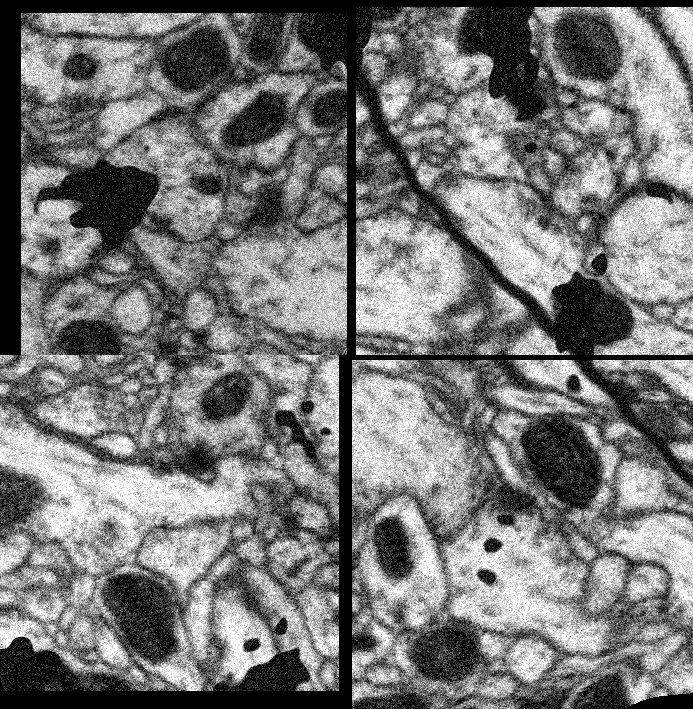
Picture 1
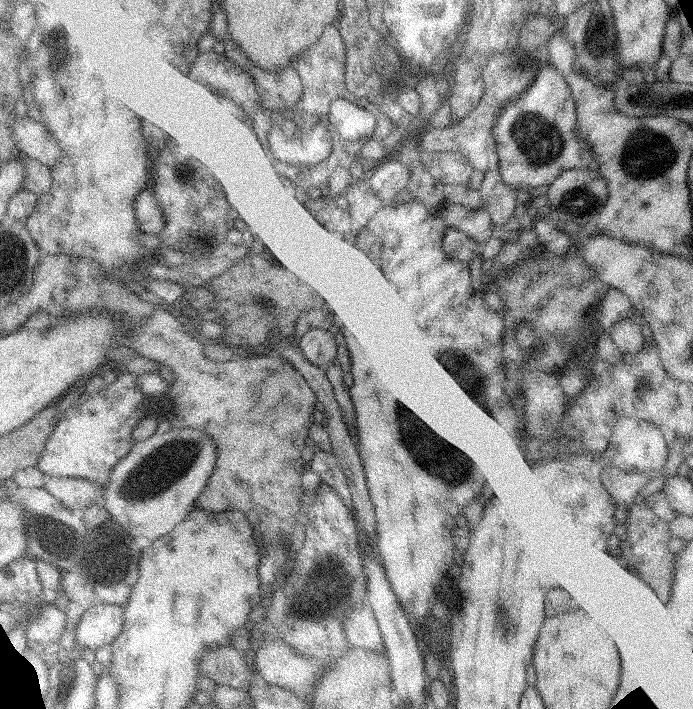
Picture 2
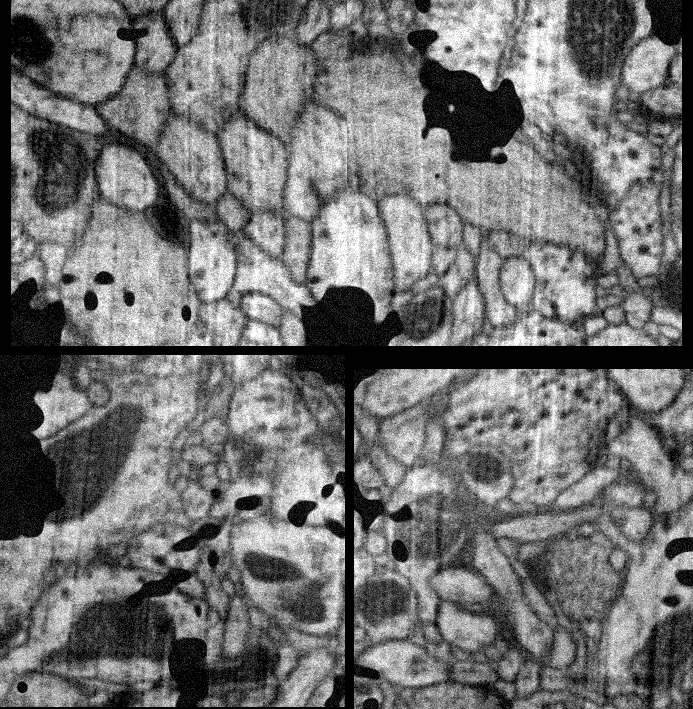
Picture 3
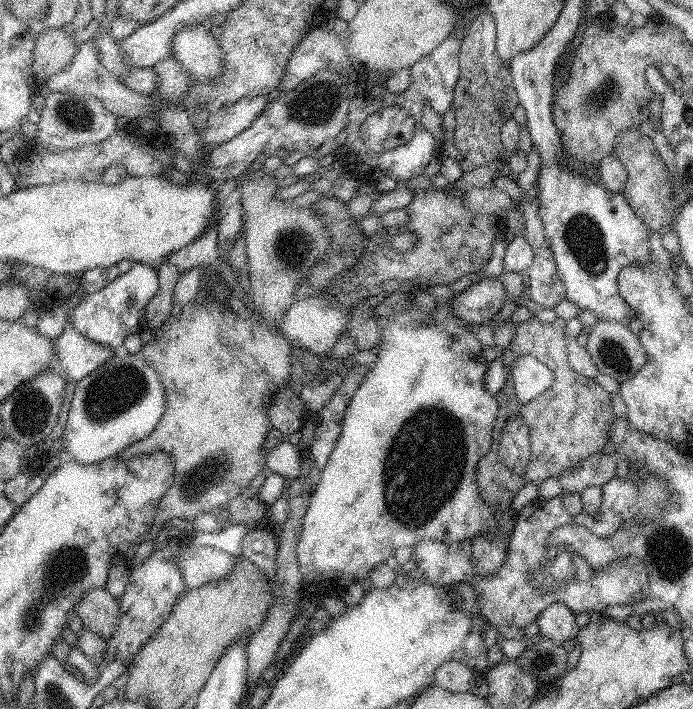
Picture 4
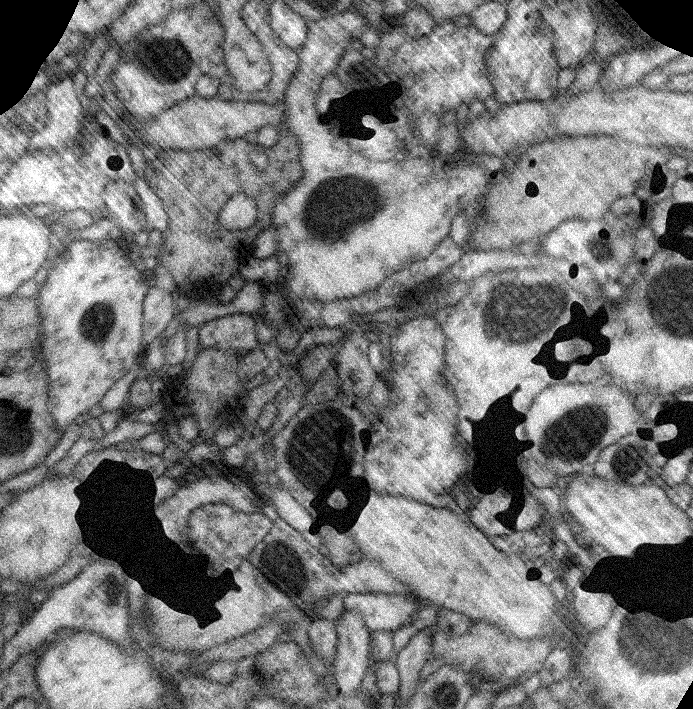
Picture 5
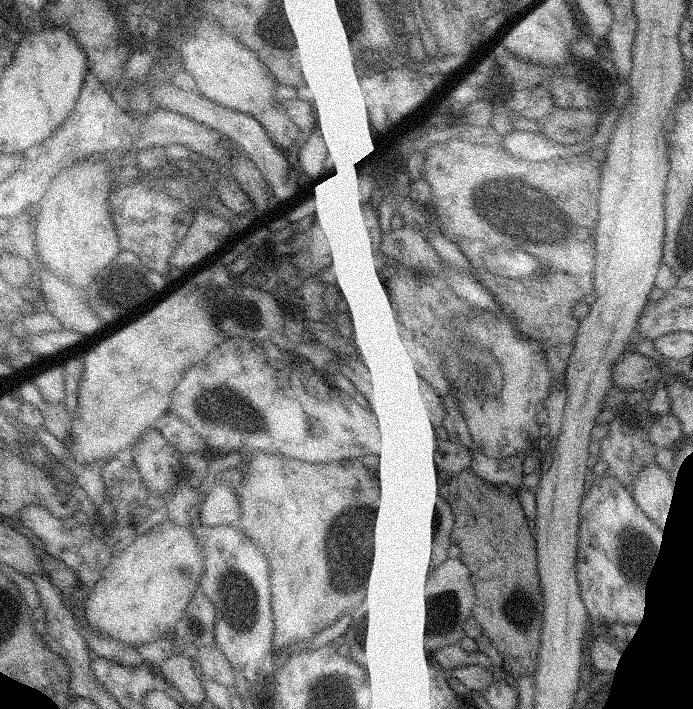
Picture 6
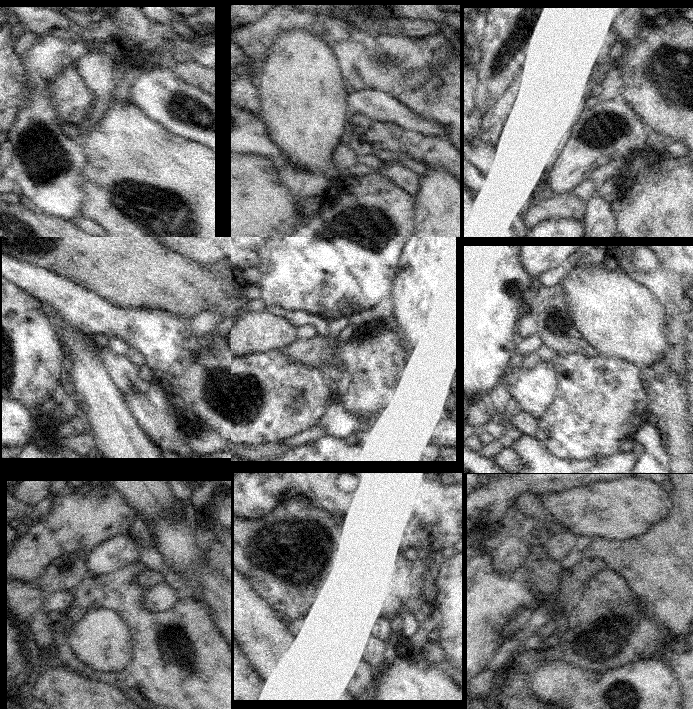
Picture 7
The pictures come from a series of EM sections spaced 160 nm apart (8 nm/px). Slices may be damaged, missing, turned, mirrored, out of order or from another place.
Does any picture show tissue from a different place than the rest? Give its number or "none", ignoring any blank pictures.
3

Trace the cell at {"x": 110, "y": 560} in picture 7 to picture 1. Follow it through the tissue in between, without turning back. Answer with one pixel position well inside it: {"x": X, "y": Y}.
{"x": 590, "y": 117}

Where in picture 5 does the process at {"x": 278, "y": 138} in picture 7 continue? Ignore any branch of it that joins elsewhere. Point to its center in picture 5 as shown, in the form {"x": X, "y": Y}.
{"x": 634, "y": 522}

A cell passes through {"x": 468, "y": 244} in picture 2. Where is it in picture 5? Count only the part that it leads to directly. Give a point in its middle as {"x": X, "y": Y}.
{"x": 238, "y": 334}

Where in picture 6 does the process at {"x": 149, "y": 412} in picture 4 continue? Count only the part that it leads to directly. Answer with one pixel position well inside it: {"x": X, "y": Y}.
{"x": 235, "y": 577}

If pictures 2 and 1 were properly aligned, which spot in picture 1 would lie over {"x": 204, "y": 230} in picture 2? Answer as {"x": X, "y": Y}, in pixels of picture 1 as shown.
{"x": 143, "y": 416}

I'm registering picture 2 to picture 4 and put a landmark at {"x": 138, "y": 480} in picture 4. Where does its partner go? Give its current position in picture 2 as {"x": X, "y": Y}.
{"x": 218, "y": 547}

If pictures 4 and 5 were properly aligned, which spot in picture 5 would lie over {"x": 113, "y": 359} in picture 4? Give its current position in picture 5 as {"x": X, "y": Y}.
{"x": 545, "y": 475}

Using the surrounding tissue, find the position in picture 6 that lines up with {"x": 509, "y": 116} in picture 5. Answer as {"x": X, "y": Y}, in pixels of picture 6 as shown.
{"x": 566, "y": 529}

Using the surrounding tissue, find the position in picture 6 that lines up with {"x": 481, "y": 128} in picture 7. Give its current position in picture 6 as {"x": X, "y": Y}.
{"x": 41, "y": 418}

